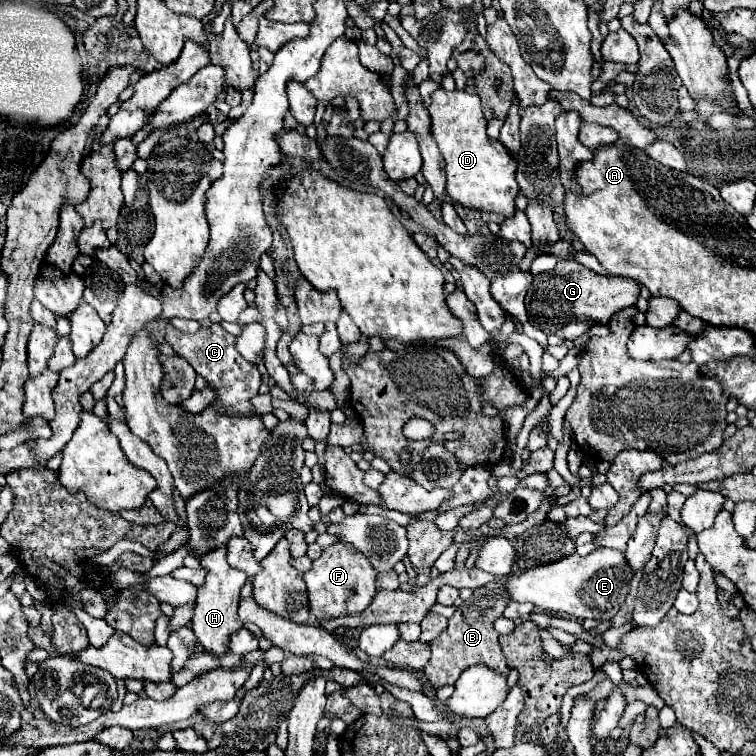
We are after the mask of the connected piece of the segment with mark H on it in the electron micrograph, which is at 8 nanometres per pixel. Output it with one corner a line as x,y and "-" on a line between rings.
226,545
210,549
206,553
196,553
192,549
192,555
198,559
198,563
208,571
204,585
198,587
198,599
194,605
194,617
190,621
190,627
194,635
198,637
200,645
210,651
216,657
222,657
228,651
228,637
242,627
242,621
238,619
238,603
240,603
240,587
246,583
246,573
240,569
234,569
228,563
228,549

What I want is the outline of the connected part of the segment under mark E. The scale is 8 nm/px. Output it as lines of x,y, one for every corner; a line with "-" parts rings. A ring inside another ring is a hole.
600,547
596,553
586,557
570,555
552,565
528,569
524,573
514,573
508,577
508,597
510,601
530,601
538,609
546,609
548,613
566,613
580,621
596,619
610,621
616,611
624,605
626,595
630,591
630,581
634,577
634,569
628,565
624,551

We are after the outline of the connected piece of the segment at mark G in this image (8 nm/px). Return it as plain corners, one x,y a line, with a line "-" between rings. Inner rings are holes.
558,259
552,271
538,273
526,293
526,311
538,329
562,339
578,339
592,325
606,325
610,317
626,307
636,305
640,297
638,281
626,277
608,277
590,271
574,259

